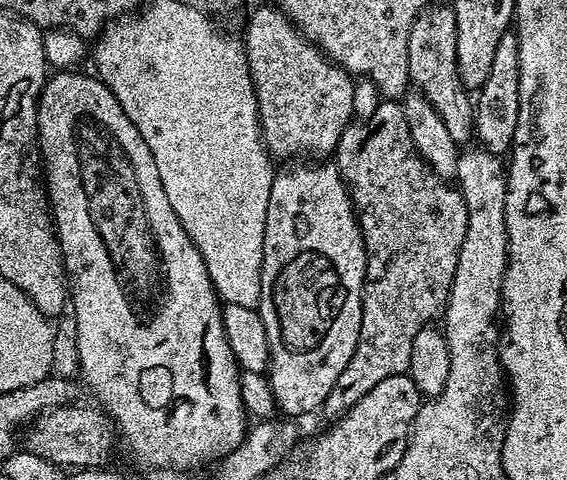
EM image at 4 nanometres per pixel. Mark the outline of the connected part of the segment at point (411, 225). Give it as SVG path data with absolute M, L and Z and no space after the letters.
M380 100L365 122L353 120L342 132L334 151L334 164L344 177L344 185L352 198L352 207L360 221L368 263L364 277L364 303L362 324L354 356L350 364L338 376L330 396L326 396L322 414L328 420L343 418L366 392L373 390L386 376L407 374L410 364L410 348L414 348L414 336L424 326L431 326L448 307L450 288L454 284L454 272L458 268L458 256L462 252L462 240L466 240L466 200L451 181L439 178L426 164L424 157L414 148L410 136L410 124L406 124L403 105L396 100Z

